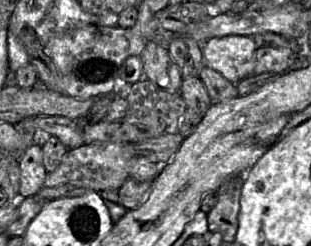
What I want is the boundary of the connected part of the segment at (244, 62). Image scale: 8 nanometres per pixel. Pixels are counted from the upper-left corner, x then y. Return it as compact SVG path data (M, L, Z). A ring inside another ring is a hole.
M230 35L217 37L208 39L201 44L204 65L216 70L228 81L237 84L253 74L257 47L252 36Z

